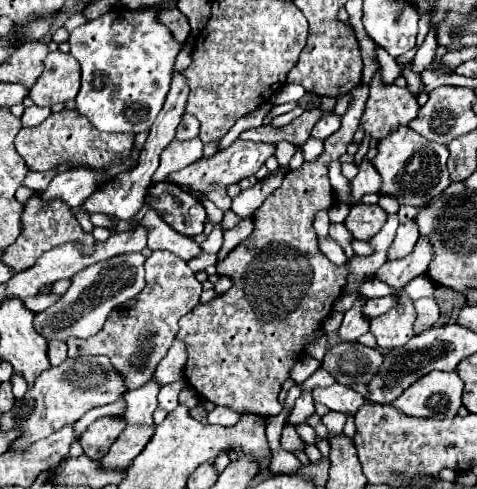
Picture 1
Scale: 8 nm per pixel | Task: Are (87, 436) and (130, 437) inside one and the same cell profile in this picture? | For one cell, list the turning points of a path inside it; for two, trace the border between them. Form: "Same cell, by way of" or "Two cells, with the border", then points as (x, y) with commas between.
Two cells, with the border (98, 461), (107, 454), (111, 444), (115, 443), (115, 440), (128, 425)

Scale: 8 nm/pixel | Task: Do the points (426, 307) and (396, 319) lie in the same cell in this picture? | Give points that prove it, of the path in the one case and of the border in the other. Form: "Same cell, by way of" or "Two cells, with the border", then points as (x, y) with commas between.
Two cells, with the border (413, 301), (414, 309), (416, 312), (416, 320), (413, 324), (414, 335)

